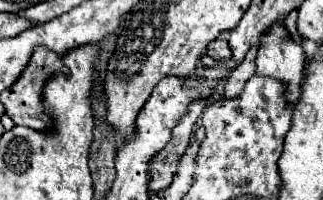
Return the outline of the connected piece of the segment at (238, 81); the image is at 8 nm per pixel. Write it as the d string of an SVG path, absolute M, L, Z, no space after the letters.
M255 43L255 45L249 49L245 61L243 61L237 69L231 71L231 75L229 75L227 83L225 83L225 91L223 91L225 97L233 97L233 95L241 93L241 89L245 87L245 83L255 75L255 57L257 57L257 49L259 49L259 47L261 47L261 45Z

